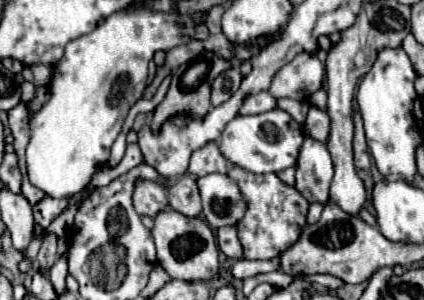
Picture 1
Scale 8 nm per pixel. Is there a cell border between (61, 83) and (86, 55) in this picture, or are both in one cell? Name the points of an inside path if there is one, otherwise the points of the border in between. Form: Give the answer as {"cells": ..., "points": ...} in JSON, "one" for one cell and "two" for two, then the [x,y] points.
{"cells":"one","points":[[78,87]]}

